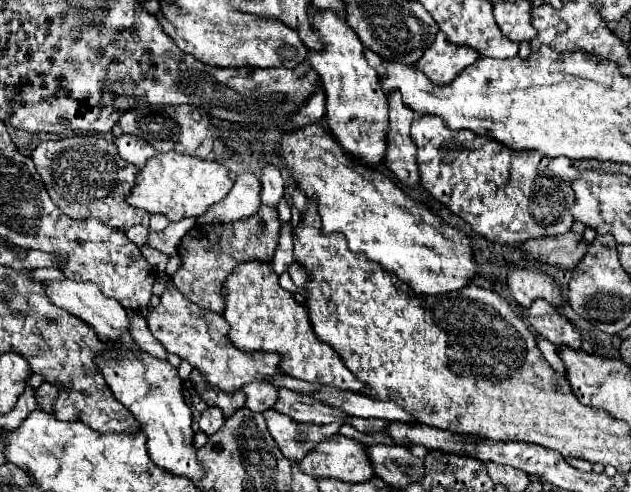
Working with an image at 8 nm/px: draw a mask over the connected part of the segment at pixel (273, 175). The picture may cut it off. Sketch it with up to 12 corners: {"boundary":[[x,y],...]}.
{"boundary":[[275,165],[261,173],[261,201],[277,205],[283,197],[283,177]]}

